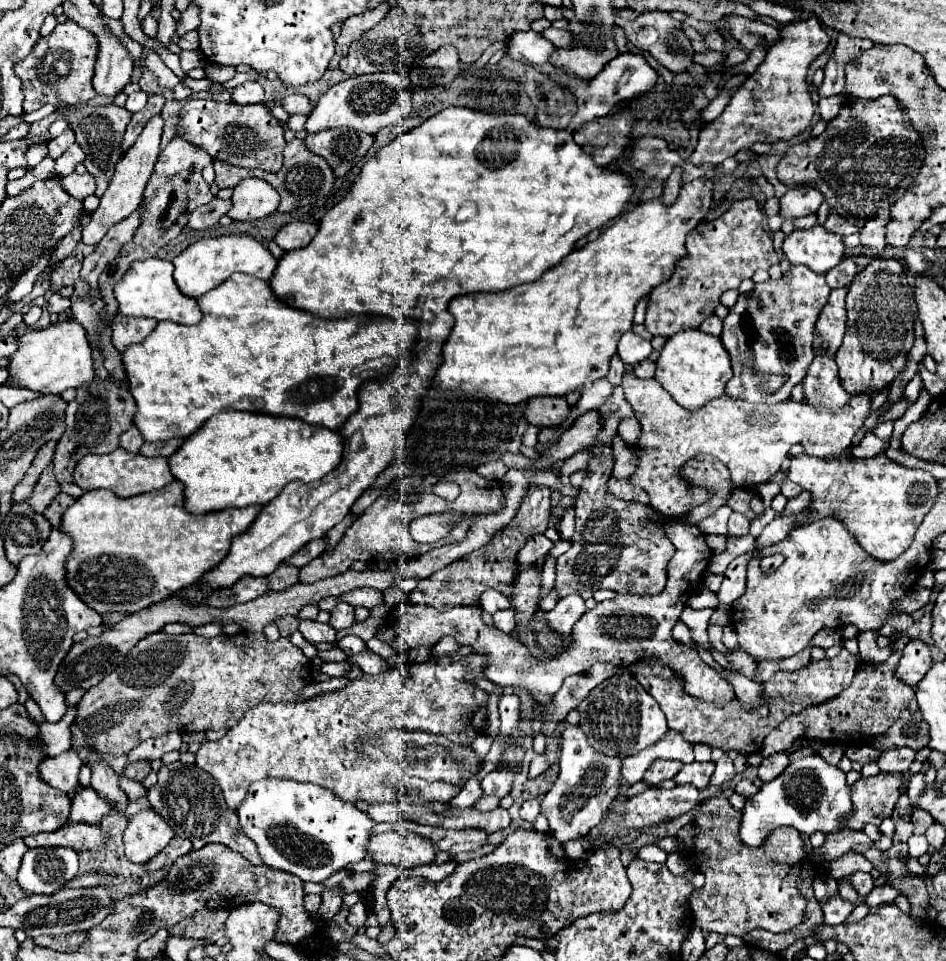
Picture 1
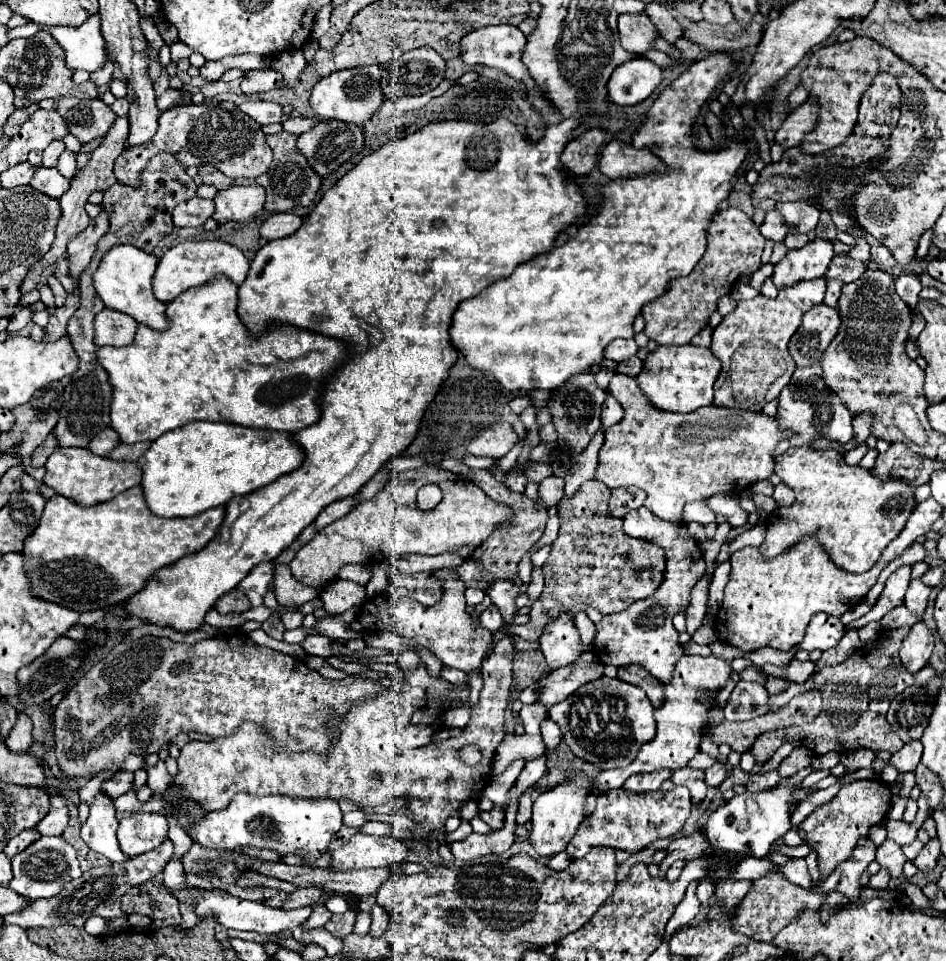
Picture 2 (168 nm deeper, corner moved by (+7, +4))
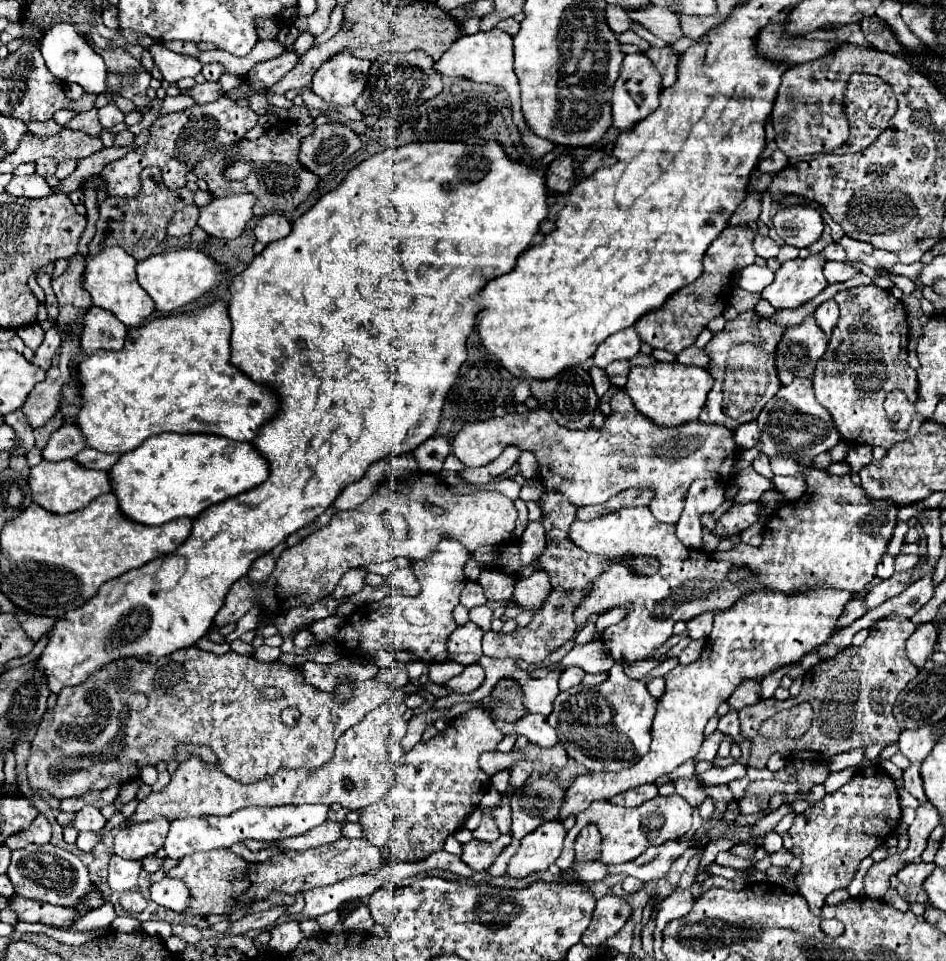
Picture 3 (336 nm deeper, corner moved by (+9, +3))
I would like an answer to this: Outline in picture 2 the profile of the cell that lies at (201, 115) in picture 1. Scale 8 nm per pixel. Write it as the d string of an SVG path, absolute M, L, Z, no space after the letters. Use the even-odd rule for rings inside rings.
M203 101L199 105L177 105L159 115L159 127L151 143L125 149L115 161L115 177L129 187L141 185L141 175L149 159L157 153L173 153L183 169L191 165L215 165L223 175L235 177L259 177L271 165L271 147L265 141L265 133L259 123L245 115L235 103Z

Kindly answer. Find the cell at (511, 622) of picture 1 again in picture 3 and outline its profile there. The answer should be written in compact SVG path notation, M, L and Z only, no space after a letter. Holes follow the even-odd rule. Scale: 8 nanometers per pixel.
M479 606L469 610L469 618L481 628L481 630L491 630L491 620L493 620L493 610L489 610L487 606Z

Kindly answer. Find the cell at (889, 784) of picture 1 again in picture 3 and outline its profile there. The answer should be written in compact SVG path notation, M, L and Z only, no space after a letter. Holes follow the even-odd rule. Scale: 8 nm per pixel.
M871 762L859 766L851 782L841 786L837 792L825 794L819 802L795 818L789 830L793 838L791 852L803 860L803 868L797 874L797 884L799 894L807 900L813 914L819 914L827 894L849 886L859 862L897 830L899 820L901 806L895 782L879 764Z

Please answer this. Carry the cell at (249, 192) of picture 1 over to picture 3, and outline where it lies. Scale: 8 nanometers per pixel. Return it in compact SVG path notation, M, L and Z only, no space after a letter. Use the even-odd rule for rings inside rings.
M229 194L213 198L207 206L201 208L199 226L215 238L233 240L241 236L245 224L253 218L251 208L255 206L253 194Z

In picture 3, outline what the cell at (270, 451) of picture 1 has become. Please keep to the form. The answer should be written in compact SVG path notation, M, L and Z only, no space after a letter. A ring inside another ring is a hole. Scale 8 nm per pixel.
M159 434L147 438L137 450L123 454L109 476L123 514L141 524L159 526L183 516L195 518L209 506L263 484L269 478L269 462L251 442L233 442L215 434Z

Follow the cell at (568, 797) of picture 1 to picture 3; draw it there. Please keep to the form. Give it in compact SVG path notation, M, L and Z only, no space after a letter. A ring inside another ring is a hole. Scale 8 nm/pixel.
M549 820L537 830L529 832L525 838L521 838L521 846L511 858L507 874L521 878L529 876L531 872L547 870L559 858L565 834L567 830L559 820Z

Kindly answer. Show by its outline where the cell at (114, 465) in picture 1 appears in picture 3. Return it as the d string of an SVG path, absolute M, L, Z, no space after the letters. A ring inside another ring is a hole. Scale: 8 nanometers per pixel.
M71 458L61 462L41 462L39 466L33 466L29 474L29 486L33 492L33 500L45 510L51 510L55 514L69 514L75 510L83 510L93 498L105 492L113 492L113 482L109 478L109 472L83 468L79 462Z

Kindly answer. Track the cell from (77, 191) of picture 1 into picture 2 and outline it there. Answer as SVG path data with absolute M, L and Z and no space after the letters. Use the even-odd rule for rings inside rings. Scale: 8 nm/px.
M41 167L41 169L37 169L35 175L31 177L29 185L31 185L35 191L39 191L39 193L57 199L57 197L61 197L61 195L67 191L69 179L65 179L57 169L45 169L45 167Z

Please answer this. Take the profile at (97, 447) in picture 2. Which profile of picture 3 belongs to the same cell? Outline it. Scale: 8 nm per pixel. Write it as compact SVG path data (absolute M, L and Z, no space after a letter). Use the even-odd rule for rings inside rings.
M63 424L57 432L53 432L53 436L47 442L47 446L45 446L41 456L45 460L53 460L55 462L55 460L73 458L85 448L87 448L87 442L85 442L85 436L81 434L81 430L77 430L77 426Z

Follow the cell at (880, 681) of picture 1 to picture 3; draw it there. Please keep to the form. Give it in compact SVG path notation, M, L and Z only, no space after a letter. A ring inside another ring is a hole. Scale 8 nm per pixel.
M887 616L873 624L873 632L865 644L857 648L845 648L833 658L821 660L803 676L801 694L789 698L789 704L809 702L815 710L811 730L801 738L775 738L767 740L757 732L751 734L753 748L749 756L749 766L765 768L767 758L779 752L791 760L829 760L851 748L863 748L869 744L897 744L897 722L893 718L895 696L907 686L911 678L917 676L917 668L905 656L905 640L915 632L915 624L909 618Z

